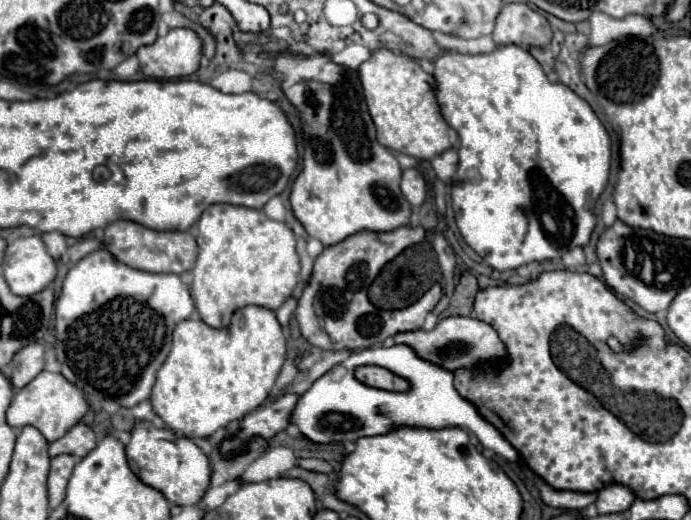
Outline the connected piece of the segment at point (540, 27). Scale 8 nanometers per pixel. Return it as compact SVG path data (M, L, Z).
M505 4L497 16L493 40L497 46L517 44L525 48L545 48L553 38L551 24L545 16L527 4Z

